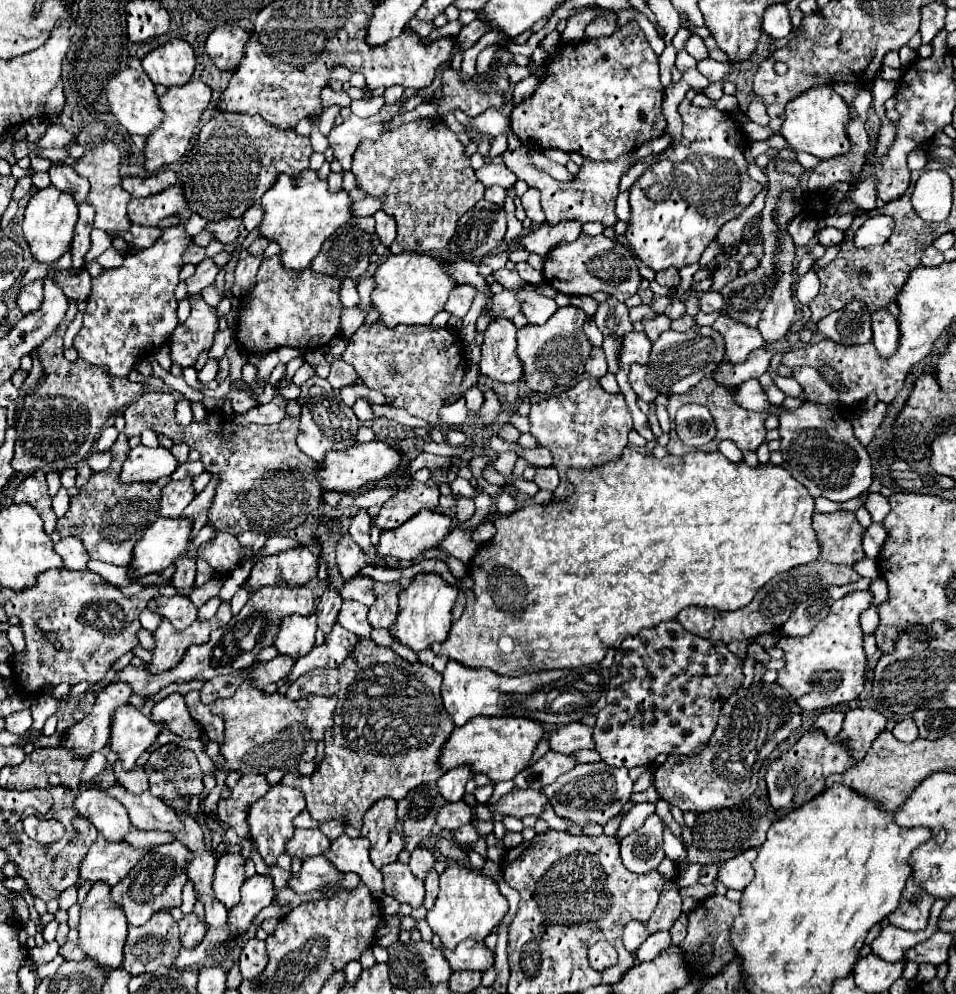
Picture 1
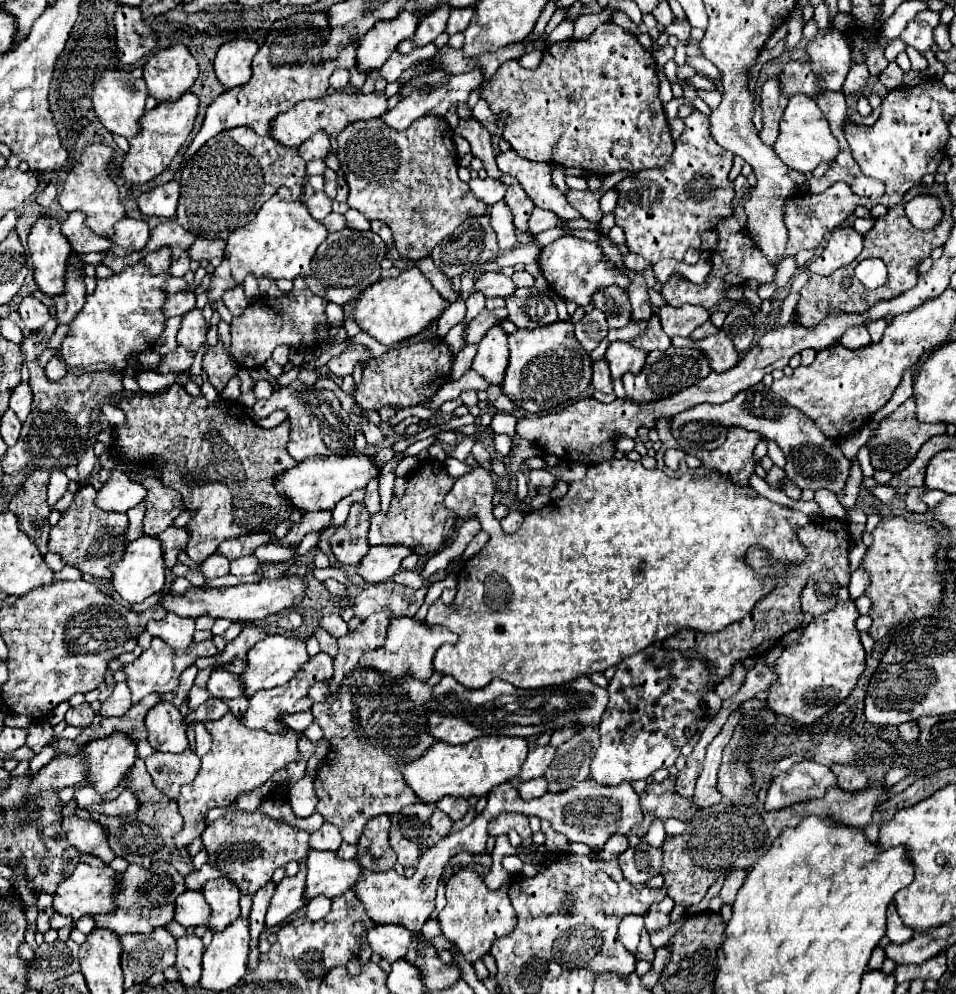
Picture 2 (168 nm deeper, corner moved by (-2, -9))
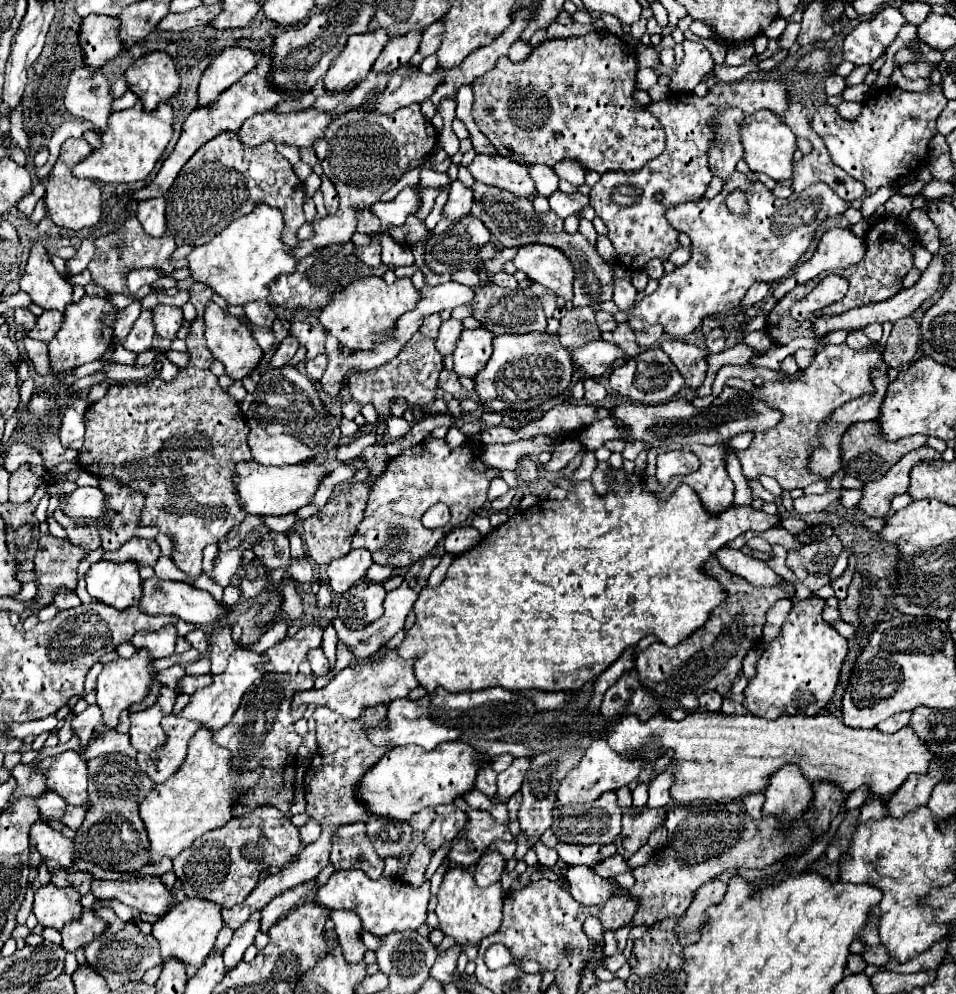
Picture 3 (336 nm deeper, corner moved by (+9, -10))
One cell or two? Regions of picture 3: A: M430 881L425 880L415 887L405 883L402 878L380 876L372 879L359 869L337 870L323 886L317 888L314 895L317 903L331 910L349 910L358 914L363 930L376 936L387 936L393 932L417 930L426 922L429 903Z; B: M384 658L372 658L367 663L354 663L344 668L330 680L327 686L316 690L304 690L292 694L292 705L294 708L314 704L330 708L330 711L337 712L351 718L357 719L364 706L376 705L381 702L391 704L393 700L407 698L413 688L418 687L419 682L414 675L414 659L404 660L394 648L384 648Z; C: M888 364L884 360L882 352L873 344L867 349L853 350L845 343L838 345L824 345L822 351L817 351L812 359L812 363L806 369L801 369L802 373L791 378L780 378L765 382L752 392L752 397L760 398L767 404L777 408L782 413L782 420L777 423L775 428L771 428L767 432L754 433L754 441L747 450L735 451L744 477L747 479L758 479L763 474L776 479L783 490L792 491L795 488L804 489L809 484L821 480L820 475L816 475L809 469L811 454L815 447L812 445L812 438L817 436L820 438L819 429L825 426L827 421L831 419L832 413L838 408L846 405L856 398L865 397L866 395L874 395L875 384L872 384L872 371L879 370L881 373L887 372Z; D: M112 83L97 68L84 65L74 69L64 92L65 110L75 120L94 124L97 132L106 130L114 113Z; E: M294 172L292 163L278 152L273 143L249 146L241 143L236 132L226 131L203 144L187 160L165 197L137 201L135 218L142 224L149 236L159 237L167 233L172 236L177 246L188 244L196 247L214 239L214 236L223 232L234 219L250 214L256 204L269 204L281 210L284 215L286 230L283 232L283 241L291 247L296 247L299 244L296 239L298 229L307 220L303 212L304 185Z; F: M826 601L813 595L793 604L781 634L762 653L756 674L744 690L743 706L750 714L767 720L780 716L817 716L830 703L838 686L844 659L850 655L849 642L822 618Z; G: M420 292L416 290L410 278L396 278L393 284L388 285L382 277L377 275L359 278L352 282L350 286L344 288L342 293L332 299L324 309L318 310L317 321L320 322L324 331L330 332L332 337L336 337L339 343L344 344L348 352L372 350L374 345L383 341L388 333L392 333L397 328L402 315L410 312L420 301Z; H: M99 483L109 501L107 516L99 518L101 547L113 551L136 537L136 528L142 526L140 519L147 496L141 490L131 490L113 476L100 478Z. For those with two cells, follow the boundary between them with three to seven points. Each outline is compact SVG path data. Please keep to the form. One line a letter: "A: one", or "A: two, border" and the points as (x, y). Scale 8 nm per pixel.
A: one
B: one
C: one
D: one
E: two, border (165, 197), (164, 218), (166, 232)
F: one
G: one
H: one

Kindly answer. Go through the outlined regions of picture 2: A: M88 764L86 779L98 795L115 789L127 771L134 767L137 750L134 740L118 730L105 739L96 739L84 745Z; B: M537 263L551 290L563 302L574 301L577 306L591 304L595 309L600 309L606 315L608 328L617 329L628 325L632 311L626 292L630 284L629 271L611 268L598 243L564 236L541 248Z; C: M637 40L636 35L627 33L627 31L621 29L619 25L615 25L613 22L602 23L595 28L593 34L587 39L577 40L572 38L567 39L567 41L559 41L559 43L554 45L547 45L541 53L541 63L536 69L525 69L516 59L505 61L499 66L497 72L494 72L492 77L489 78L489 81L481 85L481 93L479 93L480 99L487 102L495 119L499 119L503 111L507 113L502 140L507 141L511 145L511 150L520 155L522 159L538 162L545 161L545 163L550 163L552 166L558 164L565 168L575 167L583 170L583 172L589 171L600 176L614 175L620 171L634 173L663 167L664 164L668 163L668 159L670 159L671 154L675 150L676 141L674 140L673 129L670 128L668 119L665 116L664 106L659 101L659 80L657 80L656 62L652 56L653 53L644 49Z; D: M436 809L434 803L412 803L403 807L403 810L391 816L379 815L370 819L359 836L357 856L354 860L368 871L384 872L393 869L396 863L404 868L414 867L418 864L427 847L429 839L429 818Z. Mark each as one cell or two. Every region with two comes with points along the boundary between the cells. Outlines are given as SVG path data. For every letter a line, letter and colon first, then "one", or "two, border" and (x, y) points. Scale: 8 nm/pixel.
A: one
B: two, border (625, 290), (616, 285), (604, 286), (592, 296), (590, 303)
C: one
D: two, border (390, 816), (388, 843), (395, 854), (396, 862)

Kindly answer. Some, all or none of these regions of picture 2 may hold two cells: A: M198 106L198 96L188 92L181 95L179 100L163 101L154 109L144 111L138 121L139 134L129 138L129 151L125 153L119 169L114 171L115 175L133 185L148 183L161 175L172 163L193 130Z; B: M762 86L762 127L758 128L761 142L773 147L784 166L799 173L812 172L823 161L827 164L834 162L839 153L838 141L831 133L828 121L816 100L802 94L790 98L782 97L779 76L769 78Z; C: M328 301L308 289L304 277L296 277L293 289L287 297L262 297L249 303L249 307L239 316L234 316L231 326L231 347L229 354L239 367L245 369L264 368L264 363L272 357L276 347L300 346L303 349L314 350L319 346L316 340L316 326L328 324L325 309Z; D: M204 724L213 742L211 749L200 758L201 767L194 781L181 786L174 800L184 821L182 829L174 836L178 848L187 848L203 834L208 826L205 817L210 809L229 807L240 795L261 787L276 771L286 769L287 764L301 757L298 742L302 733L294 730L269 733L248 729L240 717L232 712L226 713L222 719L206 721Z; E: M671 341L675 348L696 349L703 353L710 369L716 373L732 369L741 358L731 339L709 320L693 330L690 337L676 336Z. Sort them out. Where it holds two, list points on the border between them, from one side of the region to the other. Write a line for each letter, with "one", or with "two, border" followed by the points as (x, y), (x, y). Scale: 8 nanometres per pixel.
A: one
B: two, border (789, 98), (778, 123), (778, 133), (775, 142), (771, 145)
C: one
D: one
E: two, border (720, 331), (699, 339), (689, 337)

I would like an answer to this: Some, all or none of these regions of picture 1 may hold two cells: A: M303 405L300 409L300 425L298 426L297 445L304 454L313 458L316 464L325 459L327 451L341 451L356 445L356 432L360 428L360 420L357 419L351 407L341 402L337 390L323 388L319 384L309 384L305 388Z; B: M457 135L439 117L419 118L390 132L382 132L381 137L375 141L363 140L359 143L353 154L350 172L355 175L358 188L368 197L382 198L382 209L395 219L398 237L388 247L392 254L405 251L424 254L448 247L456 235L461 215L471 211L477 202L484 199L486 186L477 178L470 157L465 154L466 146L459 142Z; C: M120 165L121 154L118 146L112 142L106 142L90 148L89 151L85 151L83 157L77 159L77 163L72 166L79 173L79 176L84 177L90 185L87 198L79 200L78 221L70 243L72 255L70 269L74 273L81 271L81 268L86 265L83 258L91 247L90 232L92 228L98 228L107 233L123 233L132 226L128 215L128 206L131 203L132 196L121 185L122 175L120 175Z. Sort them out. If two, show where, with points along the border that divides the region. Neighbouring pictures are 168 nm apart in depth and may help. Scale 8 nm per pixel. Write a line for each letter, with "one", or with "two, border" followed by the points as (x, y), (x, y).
A: one
B: one
C: two, border (87, 198), (87, 201), (94, 210), (94, 227)

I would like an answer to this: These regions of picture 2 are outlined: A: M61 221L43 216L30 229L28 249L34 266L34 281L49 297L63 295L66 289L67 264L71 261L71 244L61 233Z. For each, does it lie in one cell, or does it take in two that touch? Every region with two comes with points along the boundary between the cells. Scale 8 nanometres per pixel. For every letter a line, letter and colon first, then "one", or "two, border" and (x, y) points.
A: one

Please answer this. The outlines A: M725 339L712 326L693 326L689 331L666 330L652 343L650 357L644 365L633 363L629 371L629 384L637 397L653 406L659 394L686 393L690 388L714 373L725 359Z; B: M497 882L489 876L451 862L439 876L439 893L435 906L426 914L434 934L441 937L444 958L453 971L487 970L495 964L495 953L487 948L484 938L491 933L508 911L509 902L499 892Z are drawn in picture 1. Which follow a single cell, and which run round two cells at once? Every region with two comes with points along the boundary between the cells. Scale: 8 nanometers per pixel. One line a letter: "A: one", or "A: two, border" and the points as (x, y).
A: one
B: two, border (483, 941), (465, 938), (455, 947), (444, 949)

